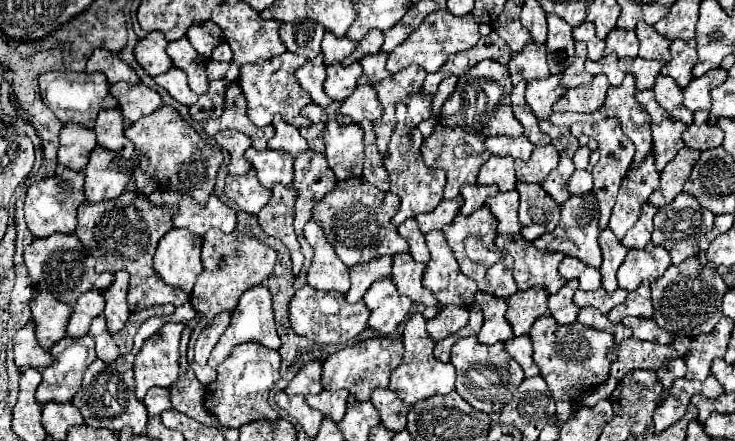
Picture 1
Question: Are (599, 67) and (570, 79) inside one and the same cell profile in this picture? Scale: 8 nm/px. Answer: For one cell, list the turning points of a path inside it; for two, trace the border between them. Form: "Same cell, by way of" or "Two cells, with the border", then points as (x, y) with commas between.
Two cells, with the border (587, 59), (587, 62), (585, 63), (585, 69), (594, 76)

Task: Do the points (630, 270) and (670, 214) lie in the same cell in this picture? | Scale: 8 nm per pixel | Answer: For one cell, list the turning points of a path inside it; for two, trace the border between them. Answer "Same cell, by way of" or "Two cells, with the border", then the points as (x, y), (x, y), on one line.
Two cells, with the border (651, 241), (654, 244), (664, 246), (664, 248), (668, 250), (669, 255), (671, 256), (672, 265)

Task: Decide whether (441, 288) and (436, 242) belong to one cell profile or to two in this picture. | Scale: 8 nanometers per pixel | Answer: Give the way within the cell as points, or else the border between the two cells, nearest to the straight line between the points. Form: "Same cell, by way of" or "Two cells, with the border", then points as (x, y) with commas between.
Same cell, by way of (438, 283), (436, 268)

